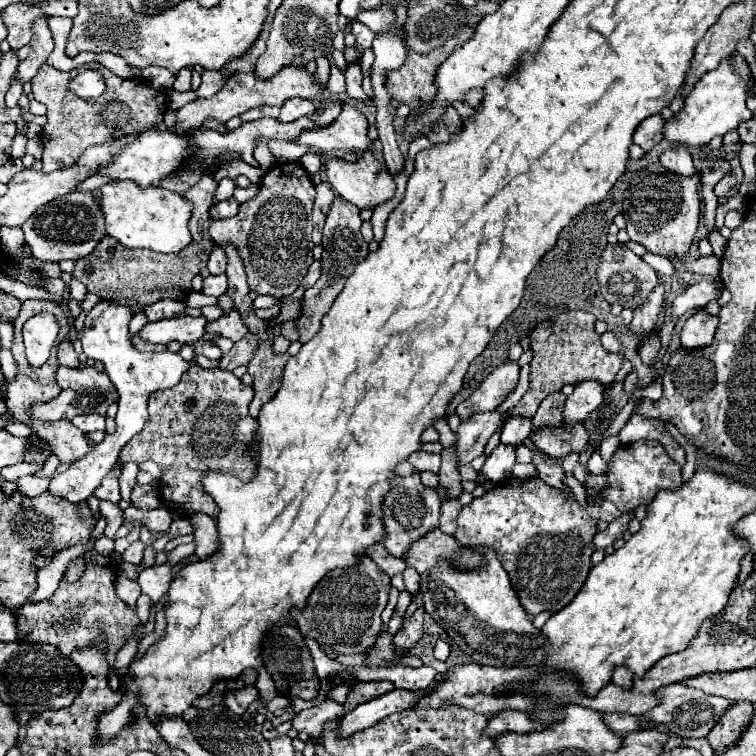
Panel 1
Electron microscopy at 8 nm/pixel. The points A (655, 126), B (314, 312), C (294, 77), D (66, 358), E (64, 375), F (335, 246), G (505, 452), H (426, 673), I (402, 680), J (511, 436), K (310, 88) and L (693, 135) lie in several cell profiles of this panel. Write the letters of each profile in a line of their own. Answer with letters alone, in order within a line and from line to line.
A
B F
C K
D
E
G
H I
J
L

